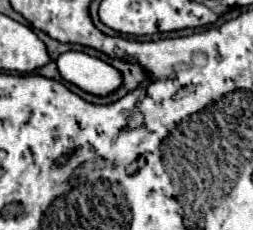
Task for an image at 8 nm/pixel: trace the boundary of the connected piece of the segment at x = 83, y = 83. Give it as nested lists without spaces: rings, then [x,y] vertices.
[[[78,51],[62,53],[56,59],[56,65],[62,79],[74,83],[86,93],[108,95],[122,83],[122,77],[114,67],[86,53],[78,53]]]

